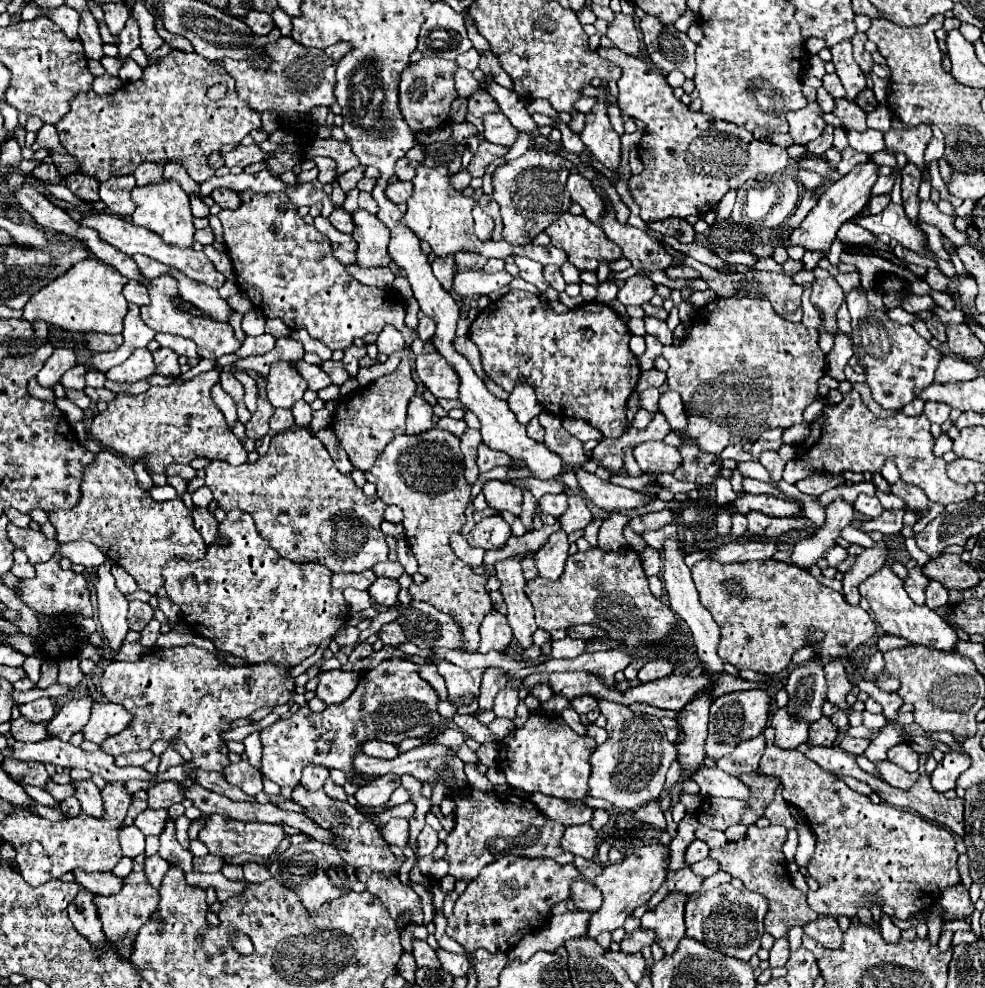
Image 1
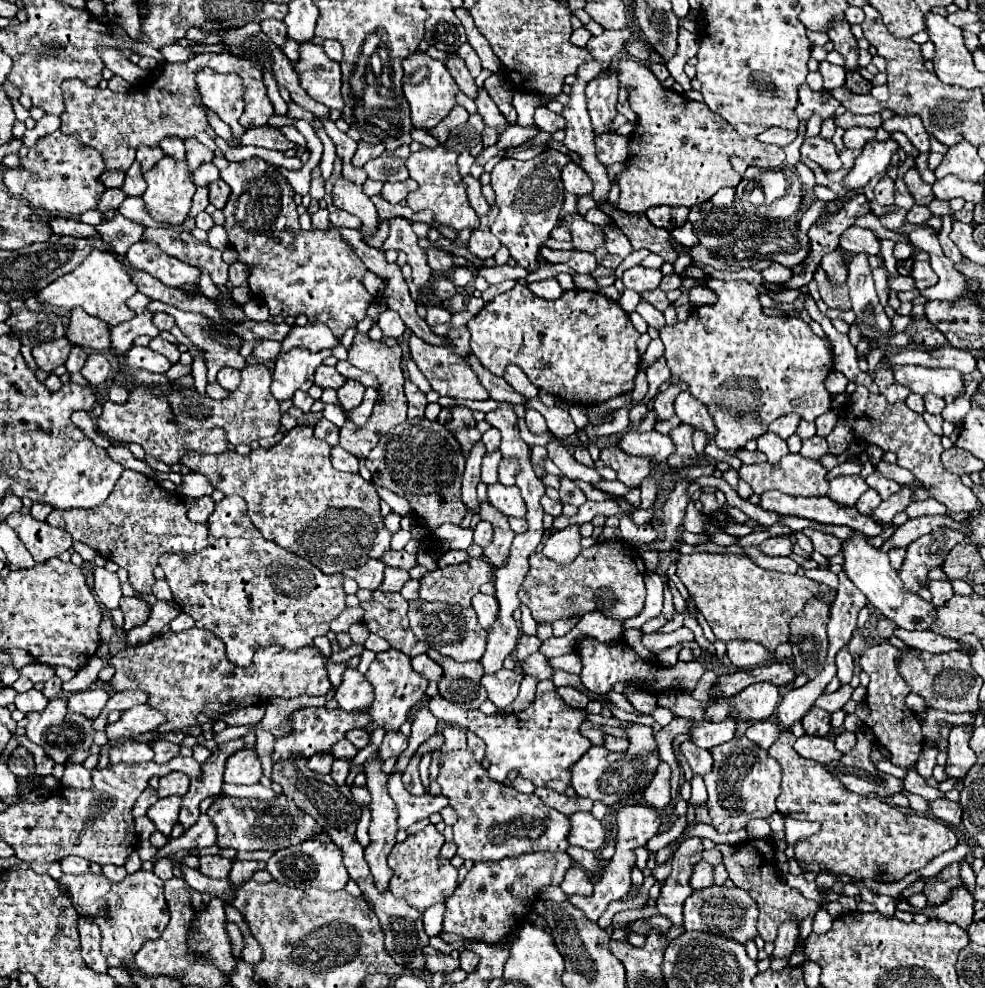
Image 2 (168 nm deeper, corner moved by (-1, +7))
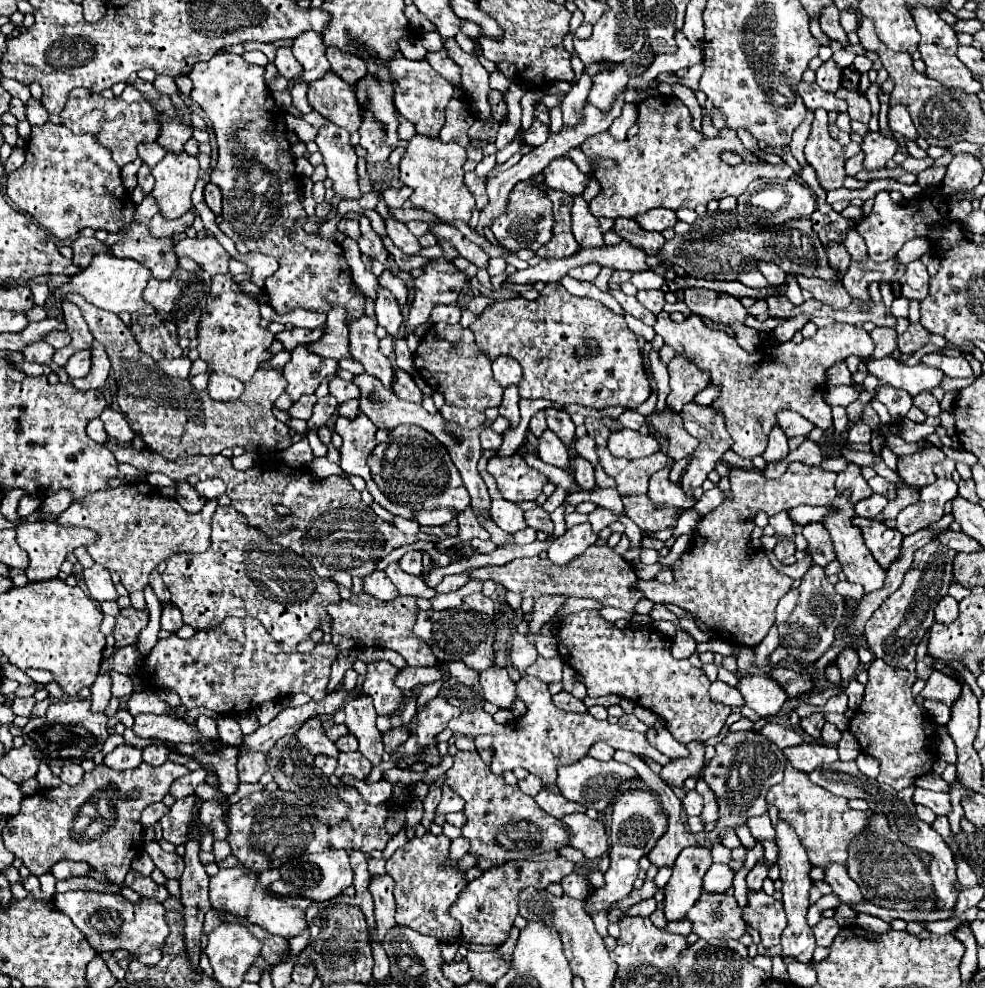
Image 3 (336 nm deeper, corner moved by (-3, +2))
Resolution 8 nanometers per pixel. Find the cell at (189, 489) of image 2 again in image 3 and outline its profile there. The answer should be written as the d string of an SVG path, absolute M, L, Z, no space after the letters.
M209 479L209 481L199 481L195 485L195 491L205 499L217 499L219 495L225 493L225 485L219 479Z

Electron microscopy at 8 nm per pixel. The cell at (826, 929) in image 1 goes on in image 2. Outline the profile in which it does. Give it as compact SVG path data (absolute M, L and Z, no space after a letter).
M825 908L817 910L815 922L813 922L813 932L815 932L815 934L825 934L825 932L829 932L831 924L833 924L833 918L829 916L829 912L827 912Z

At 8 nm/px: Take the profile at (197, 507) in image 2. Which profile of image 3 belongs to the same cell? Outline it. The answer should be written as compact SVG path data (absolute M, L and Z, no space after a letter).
M179 481L179 483L177 483L175 501L177 501L187 513L199 513L199 511L203 509L203 505L207 503L207 499L201 497L187 481Z

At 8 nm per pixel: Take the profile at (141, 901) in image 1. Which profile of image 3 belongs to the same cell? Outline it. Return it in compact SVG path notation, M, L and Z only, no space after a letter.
M67 891L53 897L53 903L63 911L75 927L87 937L89 945L97 953L113 953L115 949L127 949L133 959L143 965L157 965L163 957L163 945L169 935L169 923L165 919L167 909L157 899L143 897L139 903L127 901L121 893L99 891Z

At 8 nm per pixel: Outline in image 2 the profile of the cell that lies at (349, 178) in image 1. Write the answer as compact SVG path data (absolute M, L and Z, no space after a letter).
M361 140L359 146L357 146L357 152L355 152L355 156L353 156L353 164L355 164L357 168L363 168L365 162L381 156L383 150L385 150L385 144L367 144L367 142Z

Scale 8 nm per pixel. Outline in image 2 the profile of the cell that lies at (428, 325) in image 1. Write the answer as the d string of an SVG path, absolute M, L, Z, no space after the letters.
M431 304L427 306L427 324L433 326L433 324L447 324L451 320L451 312L445 310L443 306L439 304Z

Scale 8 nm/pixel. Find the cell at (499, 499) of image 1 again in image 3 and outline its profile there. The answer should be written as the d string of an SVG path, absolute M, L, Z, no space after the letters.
M485 475L485 483L487 483L489 495L491 495L491 519L507 533L515 533L515 531L525 529L527 523L525 523L525 517L523 517L523 509L517 503L503 499L493 477Z

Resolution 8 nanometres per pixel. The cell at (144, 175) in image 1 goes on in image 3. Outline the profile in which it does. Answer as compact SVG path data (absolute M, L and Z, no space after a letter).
M141 143L141 145L137 147L137 153L139 153L139 159L141 159L149 169L153 169L167 151L165 151L161 145L157 145L157 143Z

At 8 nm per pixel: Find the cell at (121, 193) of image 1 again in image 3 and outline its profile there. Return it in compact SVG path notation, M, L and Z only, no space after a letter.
M141 167L139 169L139 173L137 173L137 177L139 177L139 187L143 189L143 193L147 195L147 193L151 193L151 189L153 189L153 175L151 175L151 171L149 171L149 167Z

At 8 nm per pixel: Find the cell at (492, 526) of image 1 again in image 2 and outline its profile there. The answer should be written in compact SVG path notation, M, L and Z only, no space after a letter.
M479 522L477 526L475 526L475 536L473 536L473 542L475 544L479 544L481 548L485 548L485 546L489 546L491 544L491 536L493 536L493 530L489 528L489 522Z

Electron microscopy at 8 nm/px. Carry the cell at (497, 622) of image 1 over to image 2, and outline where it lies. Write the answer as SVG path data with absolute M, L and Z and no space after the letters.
M477 594L477 596L473 596L471 606L473 606L473 610L477 612L479 624L487 630L487 628L493 624L493 620L497 618L497 598L495 598L495 596Z

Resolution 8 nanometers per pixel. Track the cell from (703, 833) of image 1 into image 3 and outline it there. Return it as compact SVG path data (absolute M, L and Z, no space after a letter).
M697 779L697 787L695 787L695 791L703 797L703 801L705 801L705 807L703 807L703 813L699 815L701 817L701 821L703 823L713 823L713 821L717 821L717 801L715 801L715 795L713 795L713 791L707 787L707 783L703 781L703 779Z

